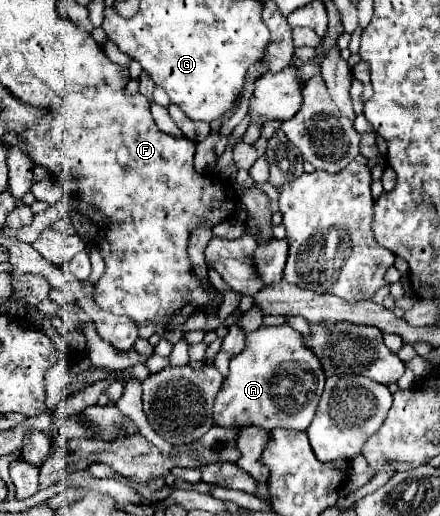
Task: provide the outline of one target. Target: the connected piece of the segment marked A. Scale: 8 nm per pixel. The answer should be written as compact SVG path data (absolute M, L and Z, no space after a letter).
M262 326L250 332L244 352L230 360L230 372L214 402L214 424L222 428L258 426L266 432L274 428L306 430L314 418L324 390L324 370L292 326Z

